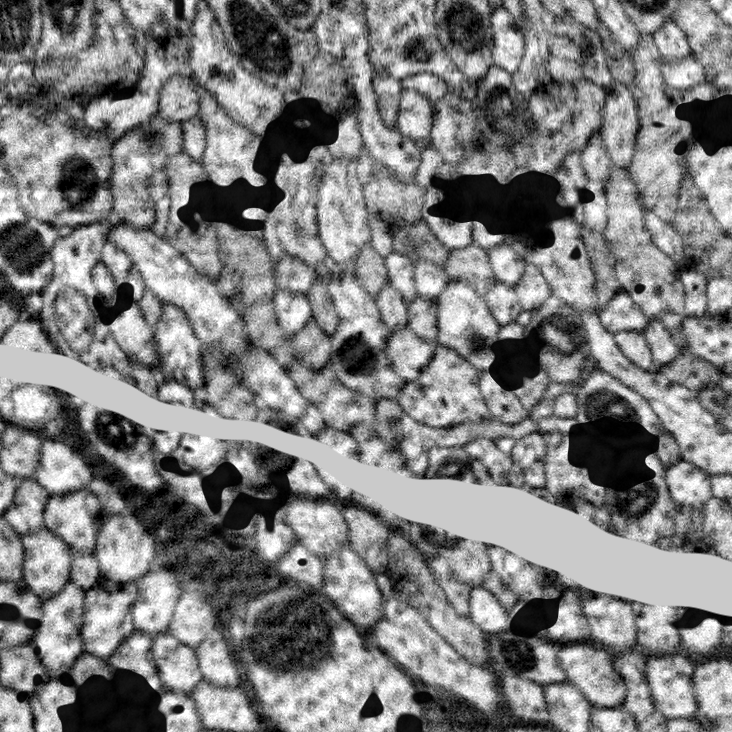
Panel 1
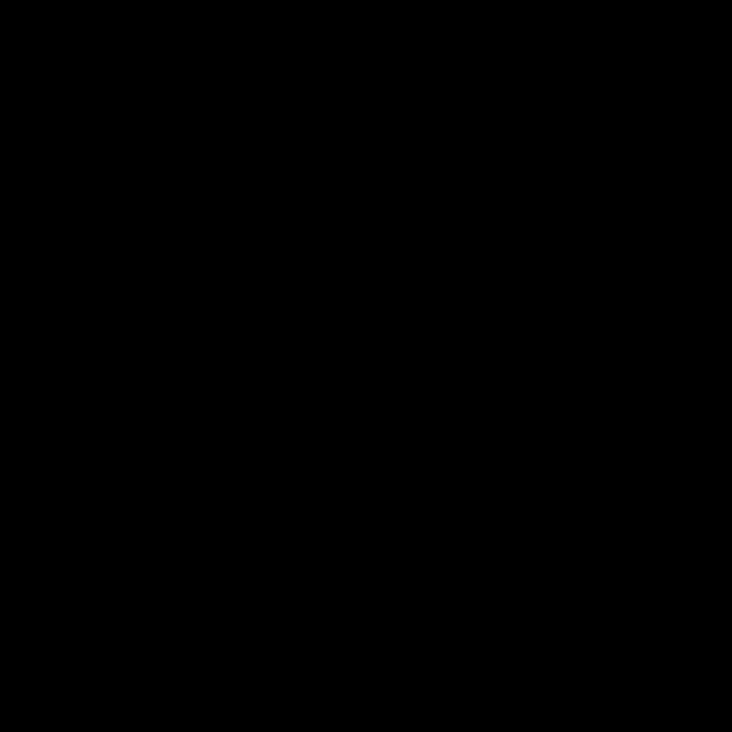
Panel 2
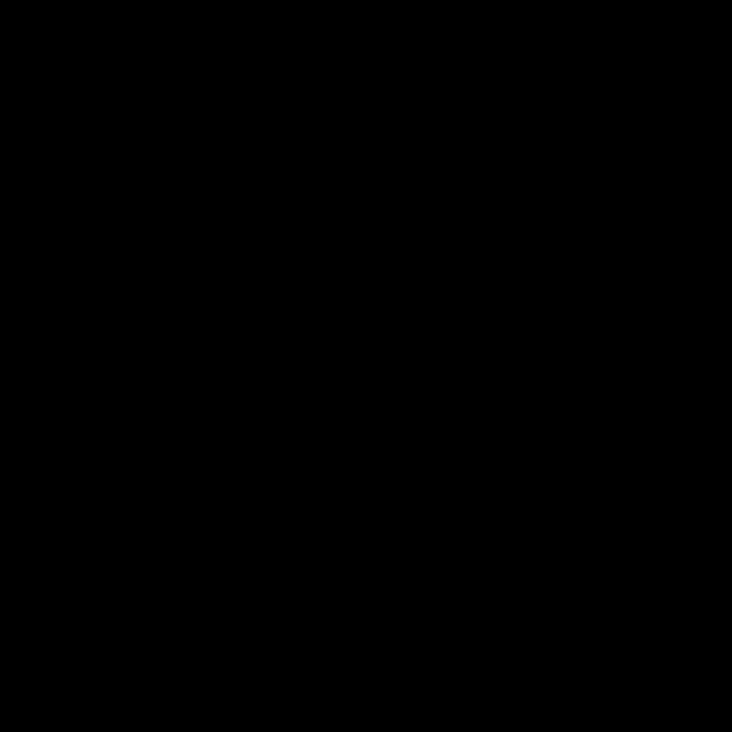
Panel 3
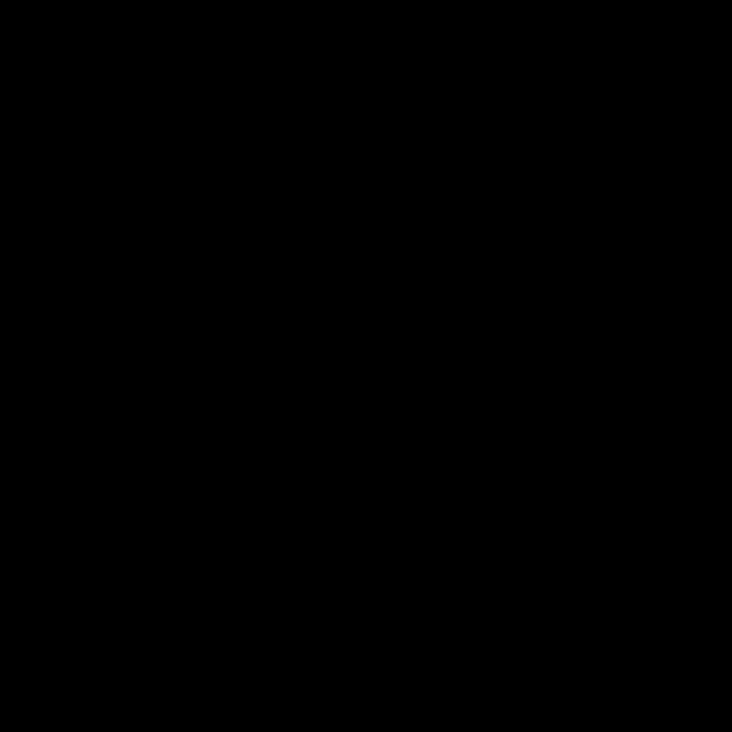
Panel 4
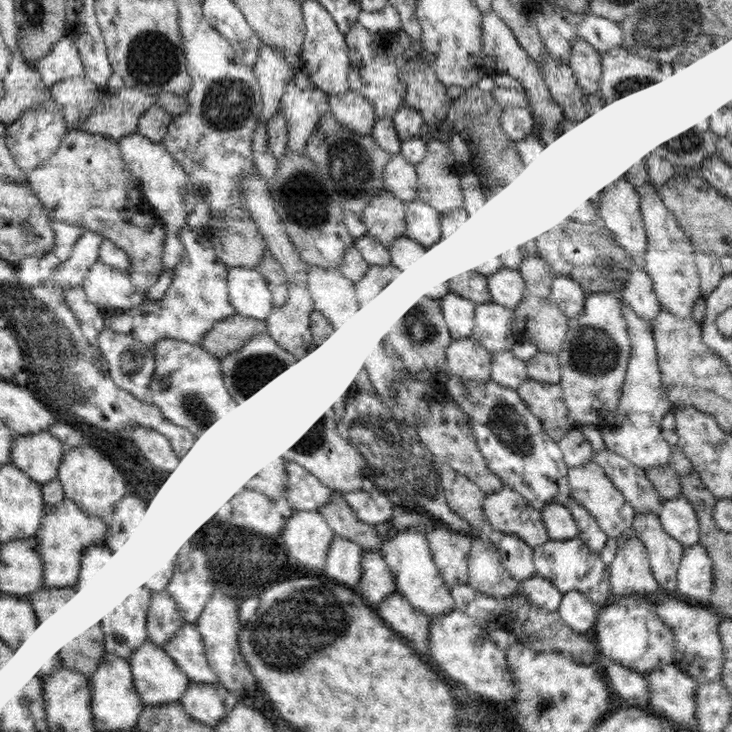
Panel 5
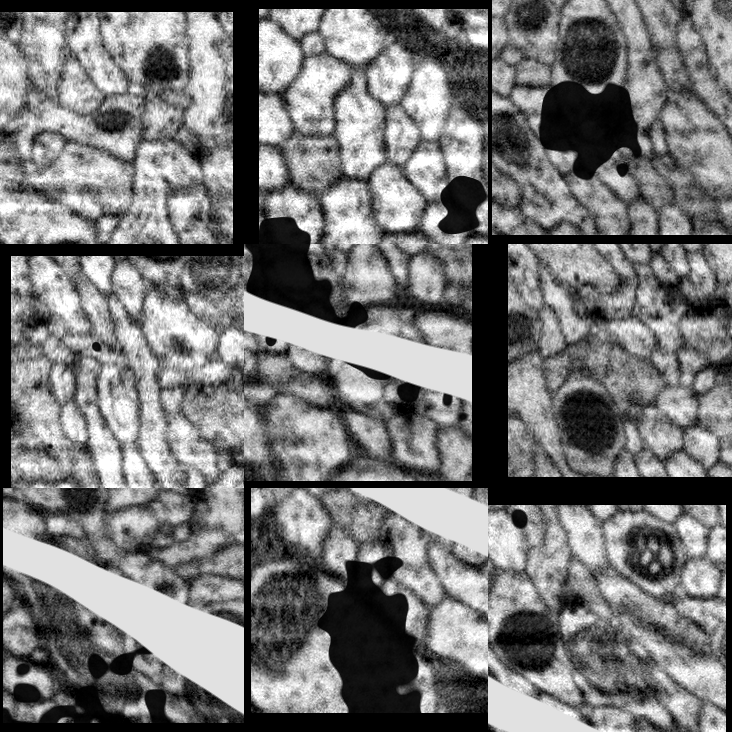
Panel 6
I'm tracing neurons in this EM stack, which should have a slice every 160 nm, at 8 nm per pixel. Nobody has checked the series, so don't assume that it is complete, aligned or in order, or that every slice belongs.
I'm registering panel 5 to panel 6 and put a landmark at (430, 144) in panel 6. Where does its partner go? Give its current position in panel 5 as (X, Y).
(189, 618)

